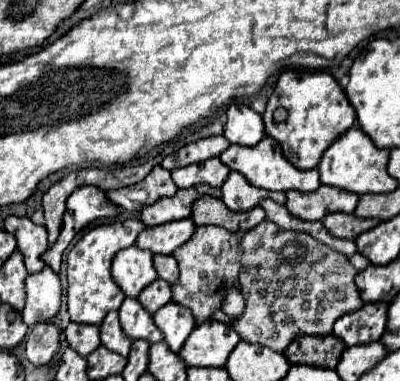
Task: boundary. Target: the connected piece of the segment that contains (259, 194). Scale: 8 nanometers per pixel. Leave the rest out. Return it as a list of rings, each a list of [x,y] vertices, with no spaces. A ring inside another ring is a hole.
[[[232,171],[222,185],[222,201],[232,211],[250,211],[252,207],[256,207],[266,197],[274,199],[280,205],[286,203],[286,193],[280,193],[280,191],[272,193],[272,191],[266,191],[266,189],[256,189],[238,171]]]

